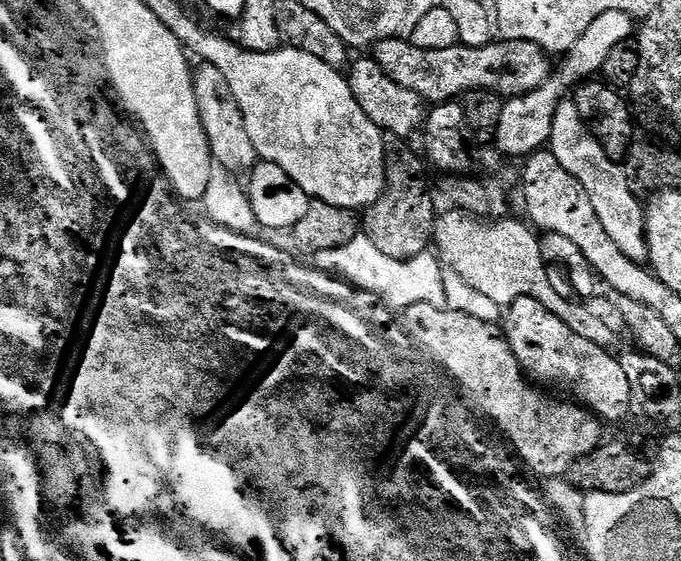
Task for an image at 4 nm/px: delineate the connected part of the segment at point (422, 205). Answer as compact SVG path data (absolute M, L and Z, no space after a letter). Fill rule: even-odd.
M385 135L384 138L384 193L362 212L362 232L370 242L378 246L382 253L398 260L414 259L416 255L429 251L434 240L438 207L432 201L432 192L428 189L428 180L424 177L425 161L419 151L411 152L405 141L399 136Z

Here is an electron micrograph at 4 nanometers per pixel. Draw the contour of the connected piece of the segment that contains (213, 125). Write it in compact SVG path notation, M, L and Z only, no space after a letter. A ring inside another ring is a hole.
M201 63L194 72L193 84L198 102L198 114L212 151L213 161L220 164L228 172L244 172L256 167L258 157L254 150L254 142L250 142L250 134L246 134L246 122L242 118L242 110L238 110L238 102L234 102L234 94L226 84L217 67Z

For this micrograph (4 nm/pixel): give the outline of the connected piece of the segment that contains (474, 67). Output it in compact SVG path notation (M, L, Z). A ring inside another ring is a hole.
M503 38L477 48L459 43L450 46L450 50L422 50L414 46L411 39L383 40L375 45L374 58L386 75L394 78L394 82L398 82L398 86L406 86L406 90L414 90L414 94L418 94L421 100L432 106L455 101L463 97L466 92L495 93L501 98L524 96L527 92L533 92L535 88L545 84L554 71L554 64L548 61L551 60L549 53L539 48L537 44Z

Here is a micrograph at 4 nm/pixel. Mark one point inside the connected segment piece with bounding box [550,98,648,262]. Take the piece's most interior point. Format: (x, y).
(622, 217)

